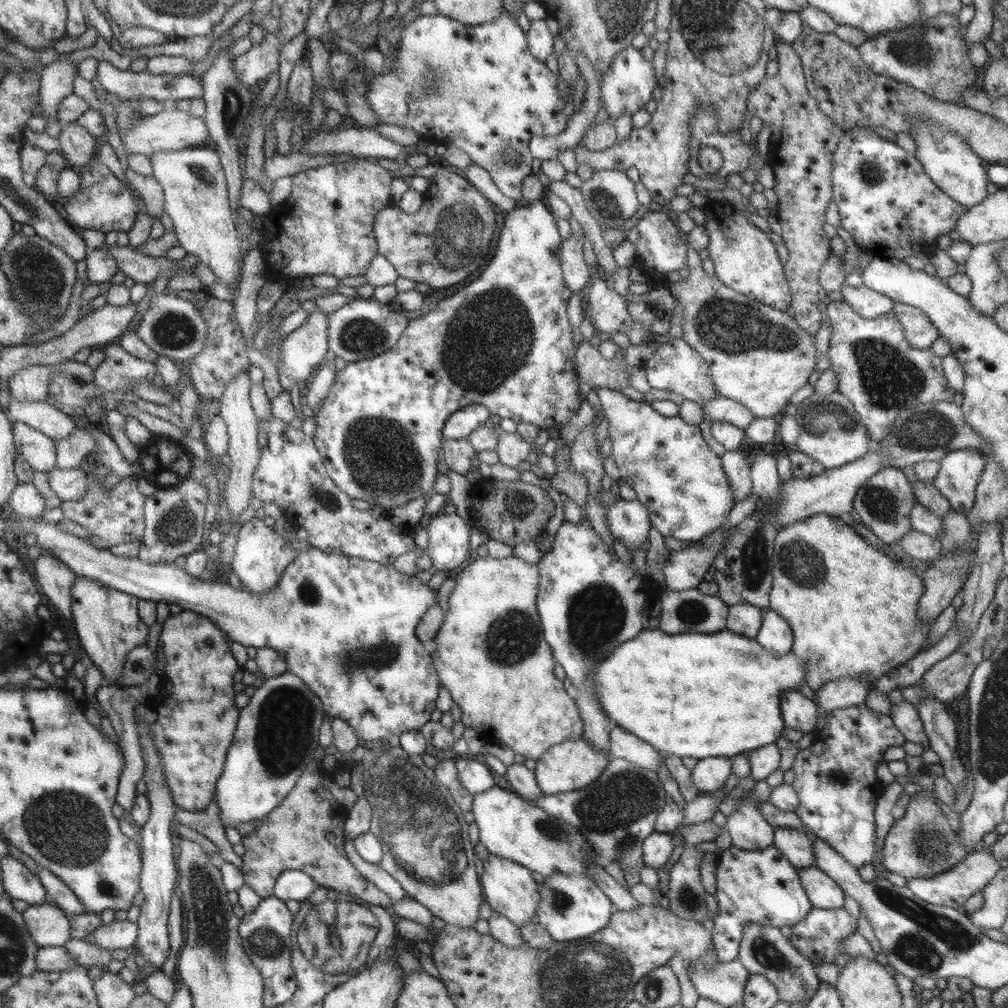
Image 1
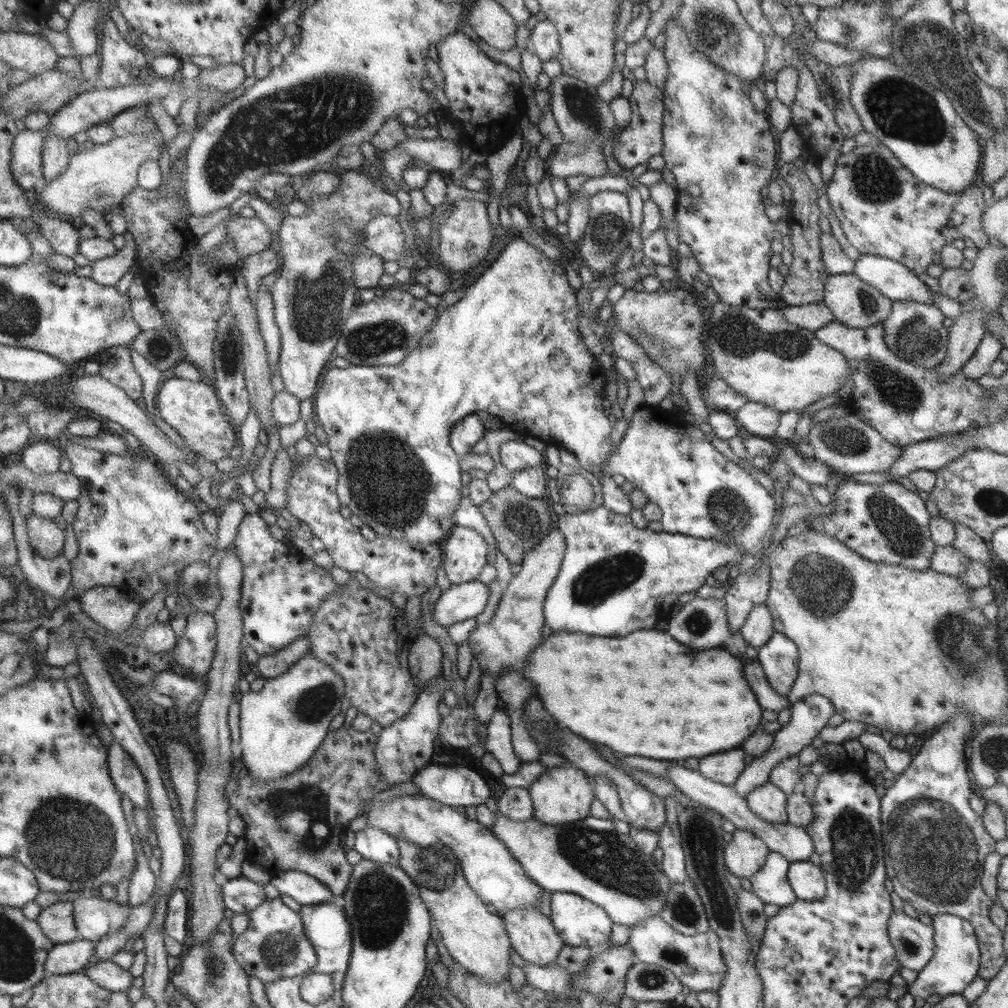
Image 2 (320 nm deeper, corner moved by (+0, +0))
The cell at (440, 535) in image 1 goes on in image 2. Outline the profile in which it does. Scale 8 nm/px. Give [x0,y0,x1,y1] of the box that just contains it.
[441,526,489,584]

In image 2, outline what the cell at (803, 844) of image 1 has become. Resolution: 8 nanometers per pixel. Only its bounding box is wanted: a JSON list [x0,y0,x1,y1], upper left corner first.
[745,781,788,824]

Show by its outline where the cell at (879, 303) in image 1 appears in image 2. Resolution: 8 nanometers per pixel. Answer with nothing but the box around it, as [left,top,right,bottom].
[823,272,893,328]

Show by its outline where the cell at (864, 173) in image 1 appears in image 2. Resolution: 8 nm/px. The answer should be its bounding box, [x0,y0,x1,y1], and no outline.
[825,139,988,276]

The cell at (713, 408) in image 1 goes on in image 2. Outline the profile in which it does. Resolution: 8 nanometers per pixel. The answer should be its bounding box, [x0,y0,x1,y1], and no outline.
[732,401,781,439]

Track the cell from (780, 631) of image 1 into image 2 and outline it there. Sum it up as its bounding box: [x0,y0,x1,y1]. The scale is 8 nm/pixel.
[756,631,798,697]

